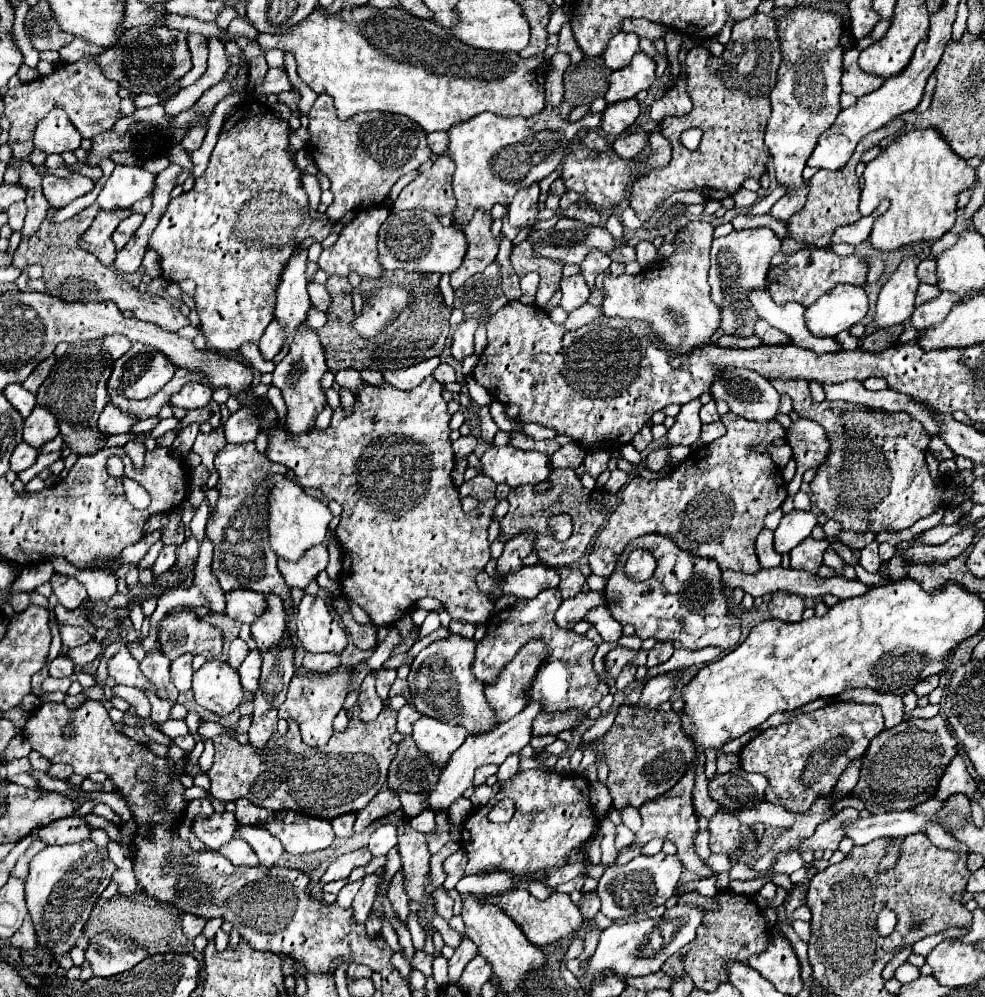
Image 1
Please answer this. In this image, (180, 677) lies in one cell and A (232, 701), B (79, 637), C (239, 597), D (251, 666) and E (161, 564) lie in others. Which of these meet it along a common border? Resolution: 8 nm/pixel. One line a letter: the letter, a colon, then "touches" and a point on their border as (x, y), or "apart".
A: touches (191, 680)
B: apart
C: apart
D: apart
E: apart

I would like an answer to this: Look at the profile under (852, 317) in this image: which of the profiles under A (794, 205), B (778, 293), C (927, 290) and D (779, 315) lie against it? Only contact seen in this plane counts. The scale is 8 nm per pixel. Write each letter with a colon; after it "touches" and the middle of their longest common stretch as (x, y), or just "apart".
A: apart
B: touches (833, 287)
C: apart
D: touches (811, 331)

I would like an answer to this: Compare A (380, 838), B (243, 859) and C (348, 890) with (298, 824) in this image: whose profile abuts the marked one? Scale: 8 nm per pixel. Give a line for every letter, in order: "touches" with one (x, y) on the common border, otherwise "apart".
A: apart
B: apart
C: apart

